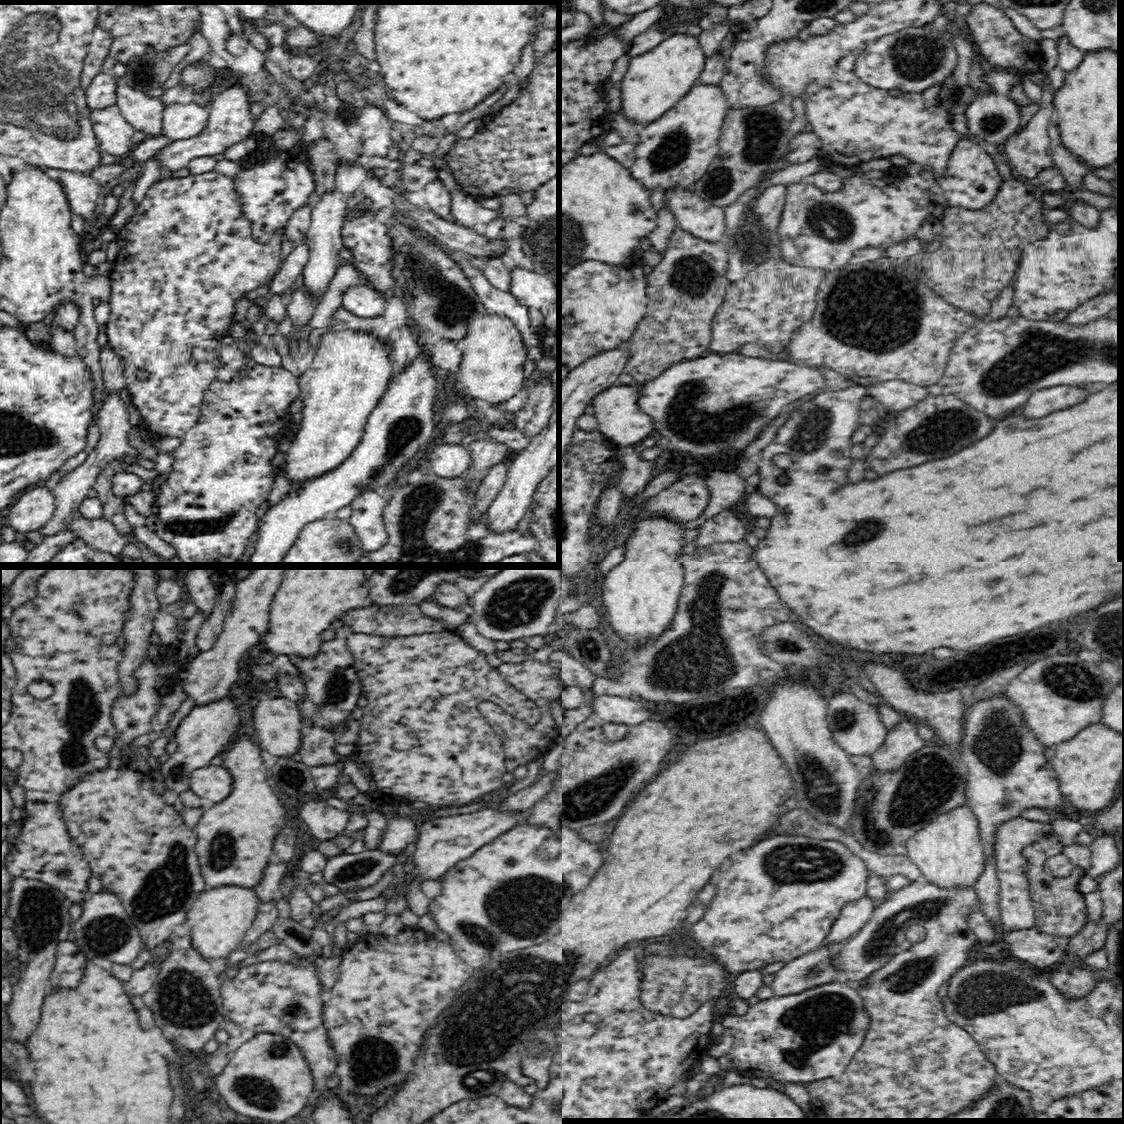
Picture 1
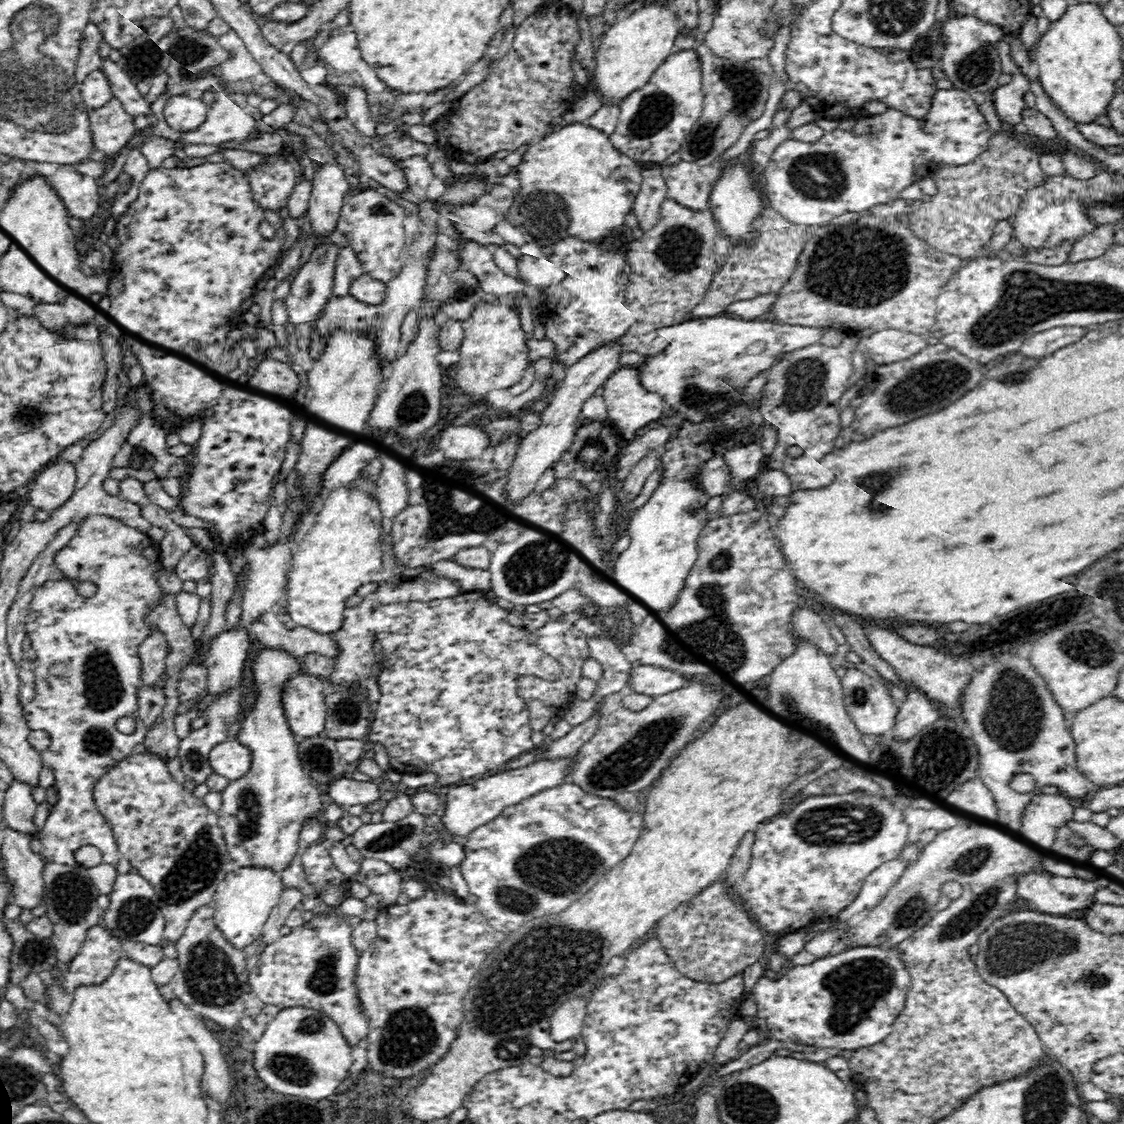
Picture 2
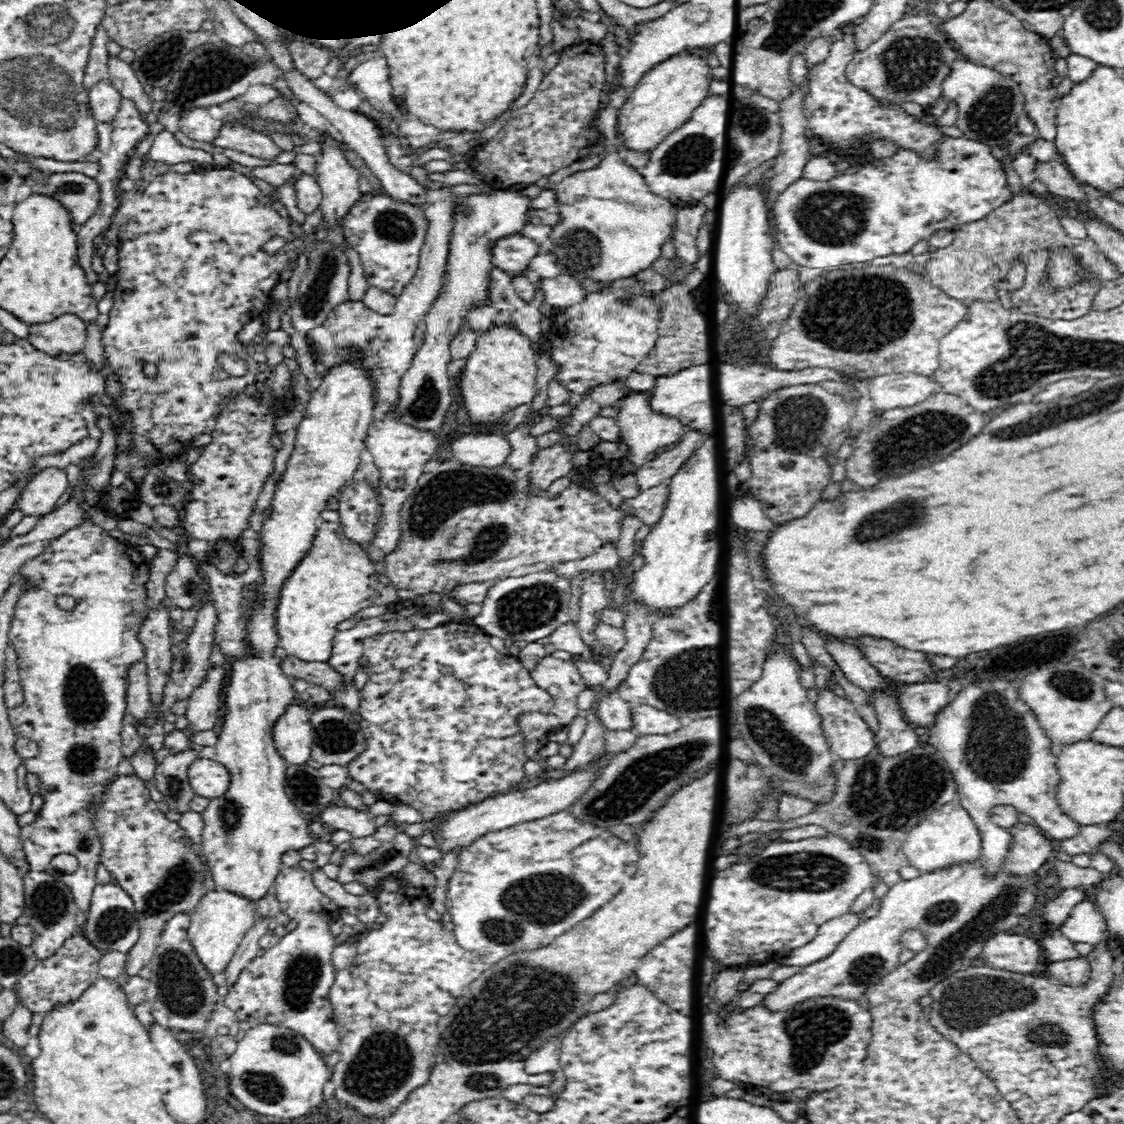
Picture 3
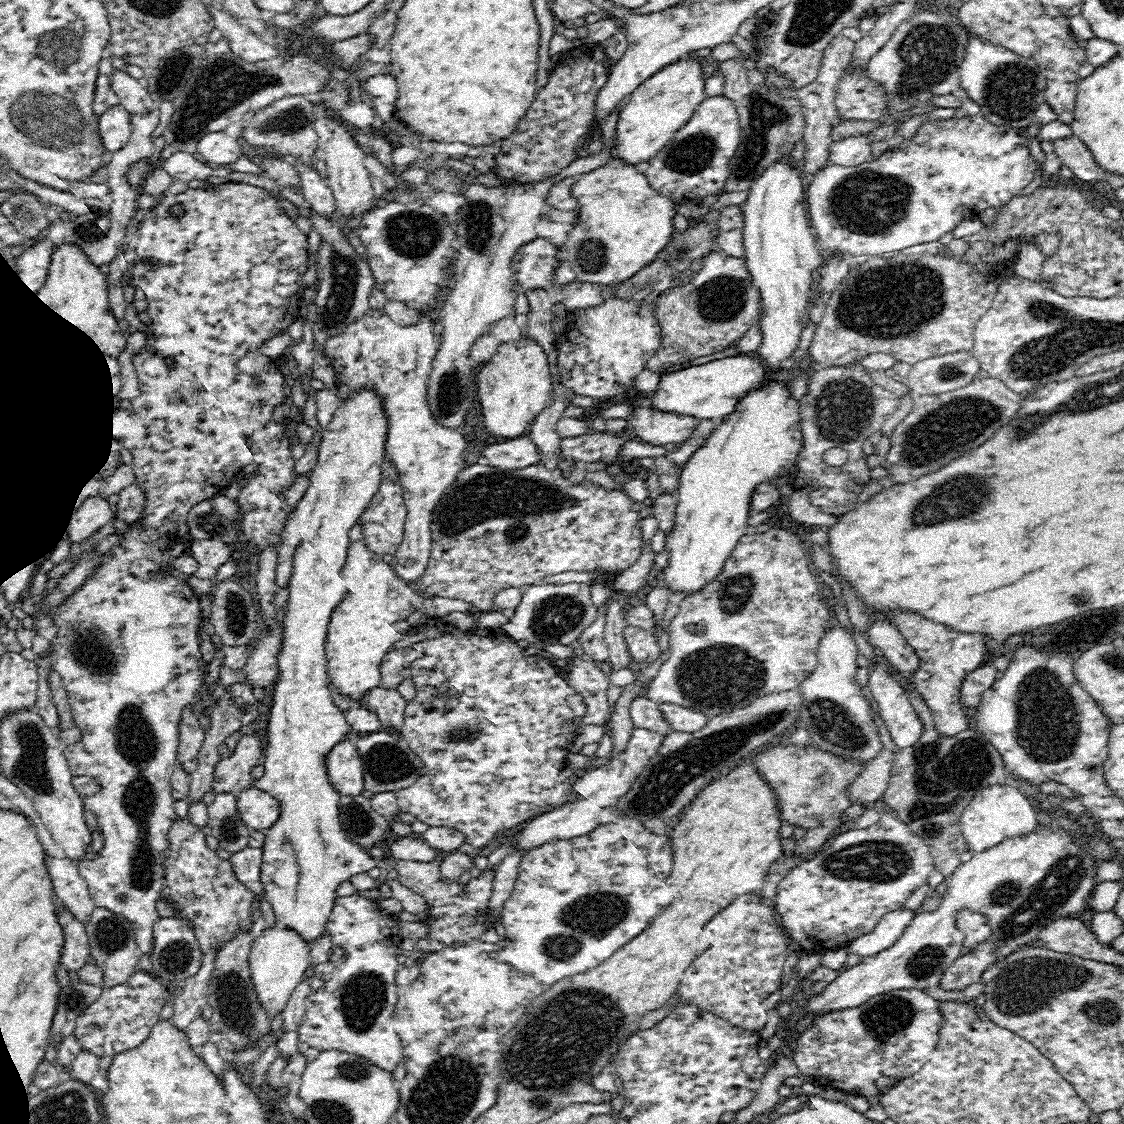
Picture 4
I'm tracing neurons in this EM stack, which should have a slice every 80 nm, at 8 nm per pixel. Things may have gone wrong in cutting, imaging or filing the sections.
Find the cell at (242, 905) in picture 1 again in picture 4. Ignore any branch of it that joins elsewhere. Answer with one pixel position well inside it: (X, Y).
(280, 957)

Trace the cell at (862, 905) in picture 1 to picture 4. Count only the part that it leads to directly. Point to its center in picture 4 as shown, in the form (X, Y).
(890, 927)

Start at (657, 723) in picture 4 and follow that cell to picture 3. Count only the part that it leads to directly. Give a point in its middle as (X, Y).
(615, 711)

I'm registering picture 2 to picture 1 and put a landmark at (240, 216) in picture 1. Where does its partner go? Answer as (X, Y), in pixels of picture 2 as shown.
(240, 204)

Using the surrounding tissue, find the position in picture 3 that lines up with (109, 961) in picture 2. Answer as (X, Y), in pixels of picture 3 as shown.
(82, 970)

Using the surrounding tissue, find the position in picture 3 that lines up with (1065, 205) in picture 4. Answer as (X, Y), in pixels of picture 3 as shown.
(1040, 225)

